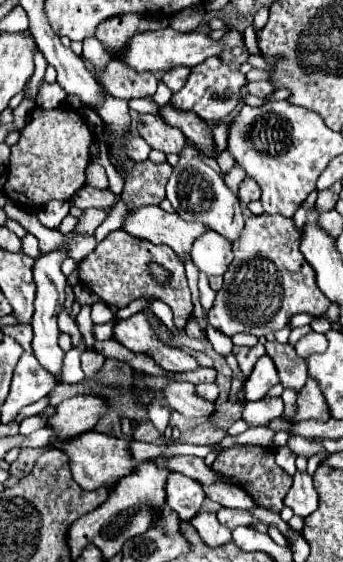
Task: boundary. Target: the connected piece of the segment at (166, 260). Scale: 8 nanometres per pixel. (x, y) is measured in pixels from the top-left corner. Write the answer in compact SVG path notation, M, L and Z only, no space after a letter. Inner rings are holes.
M113 231L109 233L83 261L81 261L81 283L89 287L93 293L97 293L109 307L125 307L133 299L159 299L167 303L173 311L173 323L175 329L183 329L187 319L193 313L193 303L191 303L191 291L187 285L185 269L181 259L169 251L165 245L155 245L143 239L133 239L125 231ZM155 261L169 269L173 273L173 279L167 285L159 285L151 275L149 275L149 263Z

